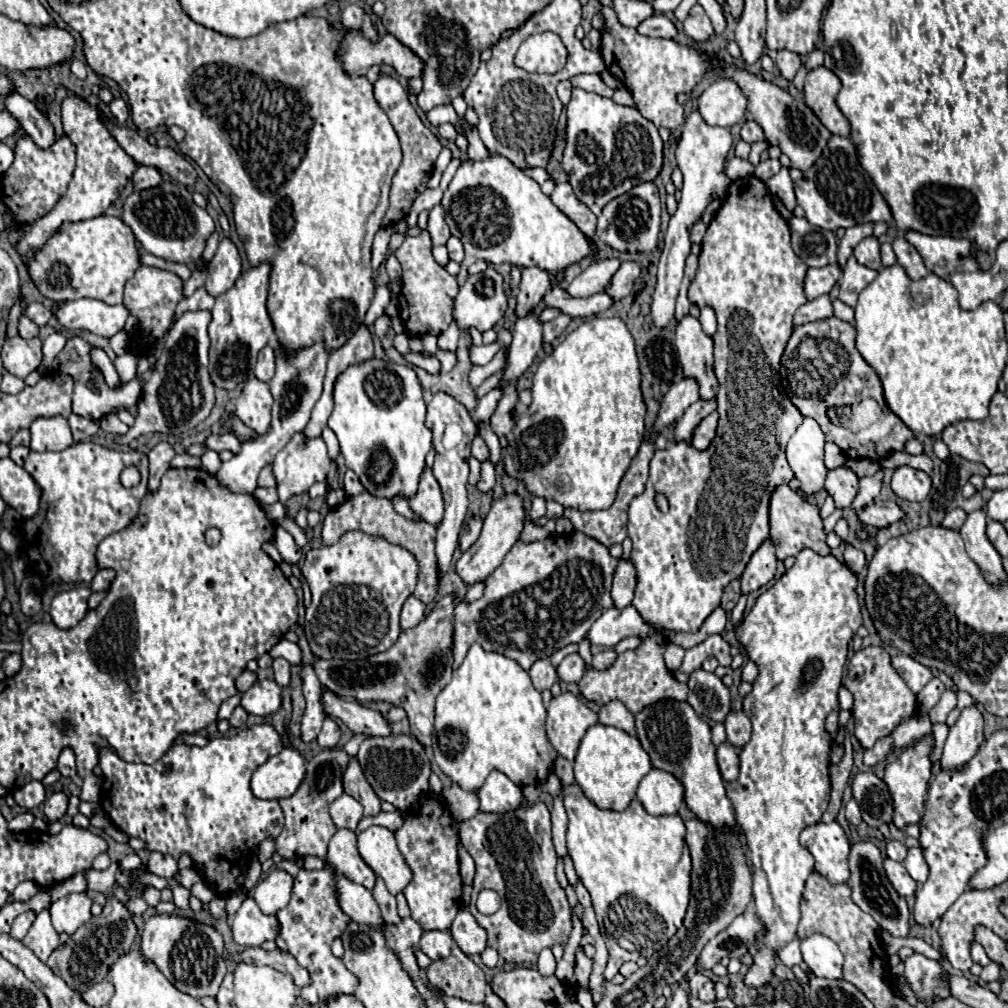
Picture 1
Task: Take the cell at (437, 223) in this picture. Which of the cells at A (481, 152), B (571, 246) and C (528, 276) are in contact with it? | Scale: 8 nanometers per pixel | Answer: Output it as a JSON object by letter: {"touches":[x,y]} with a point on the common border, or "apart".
{"A":"apart","B":{"touches":[446,218]},"C":"apart"}

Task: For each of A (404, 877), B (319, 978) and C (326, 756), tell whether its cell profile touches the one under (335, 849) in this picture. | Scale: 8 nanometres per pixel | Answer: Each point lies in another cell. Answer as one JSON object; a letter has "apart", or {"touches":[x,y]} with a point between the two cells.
{"A":{"touches":[363,858]},"B":{"touches":[331,869]},"C":{"touches":[328,843]}}

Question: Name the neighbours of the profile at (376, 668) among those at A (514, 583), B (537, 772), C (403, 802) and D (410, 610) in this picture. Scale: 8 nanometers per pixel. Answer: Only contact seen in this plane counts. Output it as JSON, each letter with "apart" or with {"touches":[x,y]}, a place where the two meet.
{"A":{"touches":[452,637]},"B":{"touches":[434,707]},"C":{"touches":[420,742]},"D":{"touches":[414,626]}}

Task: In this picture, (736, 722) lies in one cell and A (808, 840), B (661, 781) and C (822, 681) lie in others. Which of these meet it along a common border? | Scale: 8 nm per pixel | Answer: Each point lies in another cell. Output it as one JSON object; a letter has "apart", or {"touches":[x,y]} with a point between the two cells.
{"A":"apart","B":"apart","C":{"touches":[751,728]}}

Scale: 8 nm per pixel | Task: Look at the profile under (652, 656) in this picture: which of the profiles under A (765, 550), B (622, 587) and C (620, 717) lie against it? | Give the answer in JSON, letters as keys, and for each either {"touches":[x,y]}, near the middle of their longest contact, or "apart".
{"A":{"touches":[751,557]},"B":{"touches":[635,579]},"C":{"touches":[621,702]}}

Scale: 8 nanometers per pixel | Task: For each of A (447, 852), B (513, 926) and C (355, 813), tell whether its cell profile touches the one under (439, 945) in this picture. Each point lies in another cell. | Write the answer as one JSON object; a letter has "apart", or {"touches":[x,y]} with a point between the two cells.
{"A":{"touches":[436,929]},"B":"apart","C":"apart"}

